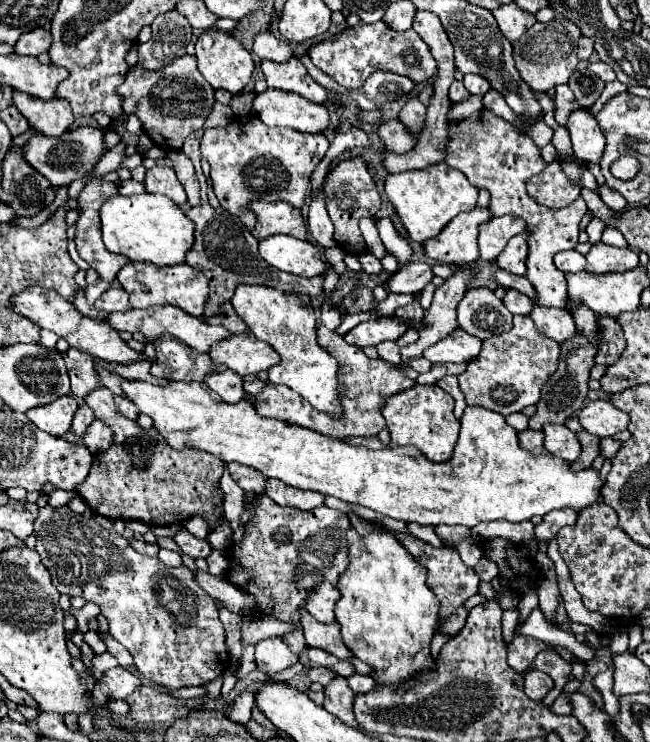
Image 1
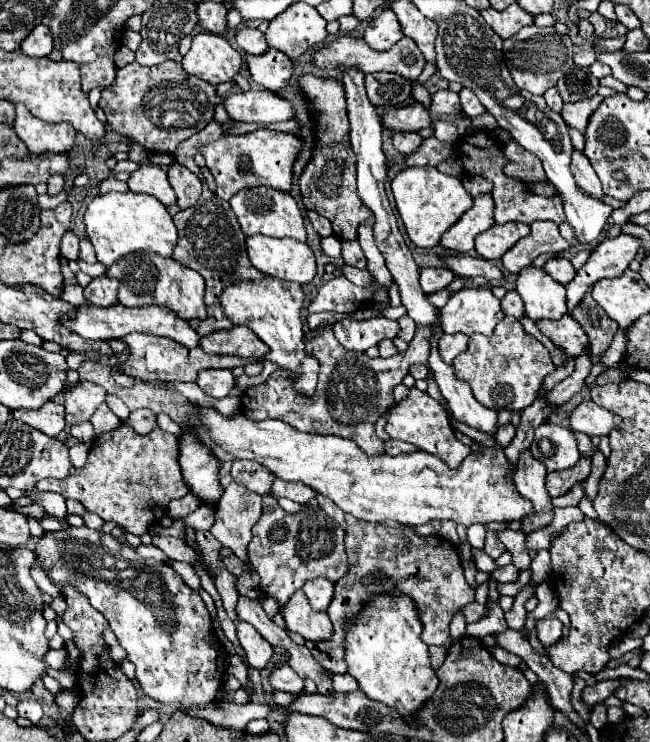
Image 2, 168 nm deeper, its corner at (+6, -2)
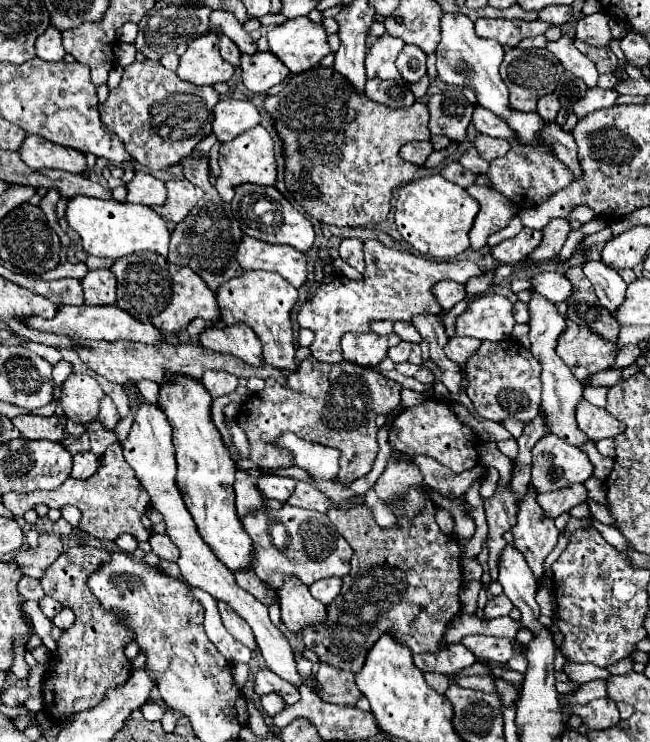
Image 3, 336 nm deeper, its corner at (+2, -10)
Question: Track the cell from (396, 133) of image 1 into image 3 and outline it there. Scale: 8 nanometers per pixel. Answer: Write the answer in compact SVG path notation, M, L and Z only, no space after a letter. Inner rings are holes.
M408 142L400 148L400 156L416 166L422 166L430 156L430 152L432 152L432 142Z

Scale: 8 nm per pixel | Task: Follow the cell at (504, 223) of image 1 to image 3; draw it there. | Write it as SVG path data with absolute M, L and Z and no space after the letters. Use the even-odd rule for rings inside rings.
M524 228L518 236L492 246L490 254L500 264L516 264L516 262L524 260L540 244L540 240L542 240L540 230Z

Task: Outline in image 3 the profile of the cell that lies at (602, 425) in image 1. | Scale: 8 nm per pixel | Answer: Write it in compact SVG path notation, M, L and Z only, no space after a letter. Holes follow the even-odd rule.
M582 400L576 408L576 422L578 428L594 442L602 438L614 438L616 434L622 432L622 424L614 420L614 416L610 416L604 408L588 404L586 400Z

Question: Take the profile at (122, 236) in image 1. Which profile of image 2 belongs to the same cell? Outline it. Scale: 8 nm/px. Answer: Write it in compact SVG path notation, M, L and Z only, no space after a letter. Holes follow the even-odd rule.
M134 192L98 194L86 208L84 224L86 224L86 236L96 250L96 258L106 266L114 264L118 258L136 250L152 250L168 258L172 256L172 250L178 242L178 232L166 206L162 206L162 202L158 202L154 196L148 194L134 194Z

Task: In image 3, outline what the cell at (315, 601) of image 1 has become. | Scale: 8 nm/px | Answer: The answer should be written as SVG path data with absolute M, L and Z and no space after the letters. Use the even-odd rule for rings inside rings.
M324 578L324 580L314 582L310 586L310 592L316 600L320 600L324 606L328 606L340 594L340 586L342 586L340 578Z

